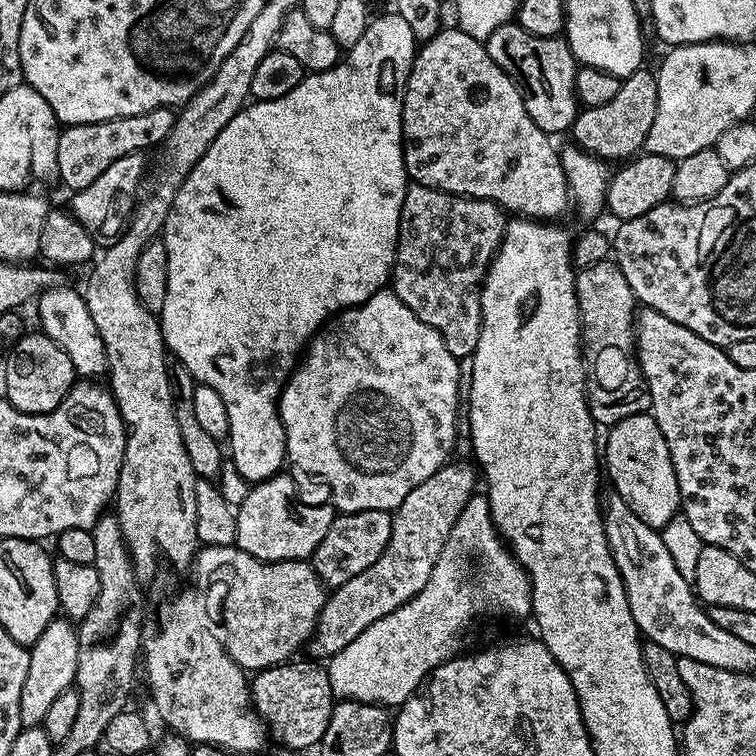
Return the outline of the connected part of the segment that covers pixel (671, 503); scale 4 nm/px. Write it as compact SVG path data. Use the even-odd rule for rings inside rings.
M639 412L630 418L622 418L622 422L611 425L607 429L608 441L603 441L602 444L602 468L606 473L606 480L612 483L611 487L622 498L622 502L626 502L626 506L630 506L630 510L634 510L634 514L638 514L638 518L642 518L642 522L646 522L646 526L663 530L668 523L677 519L678 513L681 511L680 507L680 491L678 490L678 478L674 474L674 462L670 462L670 450L666 446L666 438L662 438L662 430L658 430L658 422L648 412Z

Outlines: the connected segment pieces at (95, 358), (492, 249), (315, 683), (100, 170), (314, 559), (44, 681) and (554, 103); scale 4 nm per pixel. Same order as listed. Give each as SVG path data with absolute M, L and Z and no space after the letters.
M53 286L45 288L35 301L34 309L40 315L39 327L45 336L49 336L62 350L66 350L66 358L74 362L74 370L80 378L100 378L108 371L106 346L102 346L102 334L98 334L98 326L94 326L94 318L90 318L90 310L86 306L83 295L72 288Z
M409 183L406 198L402 202L400 233L396 243L396 265L390 277L391 291L396 293L426 326L438 330L446 342L446 350L458 358L471 357L482 334L482 306L480 289L484 287L484 275L495 258L504 237L506 213L494 202L475 200L469 196L455 196L430 186Z
M299 660L273 664L271 668L261 668L255 673L250 680L252 706L273 741L277 740L288 748L315 749L326 734L326 726L330 726L334 697L327 667L320 665L319 668L316 664Z
M155 108L146 114L134 114L106 122L89 124L69 124L60 128L56 147L56 176L68 187L69 193L82 190L100 177L118 158L126 154L155 149L164 143L170 130L176 124L177 113L170 108Z
M362 510L333 515L322 542L318 542L310 557L311 566L320 583L325 589L334 590L350 582L350 578L362 574L366 566L374 566L374 562L382 558L382 550L386 550L386 542L390 542L391 529L392 512Z
M57 618L50 622L50 626L46 626L46 630L42 630L41 636L28 648L30 666L26 670L26 682L22 685L22 699L18 702L18 714L23 727L41 727L50 705L75 685L79 641L77 625L67 618Z
M515 22L498 26L486 41L490 58L512 79L522 94L526 114L534 118L534 126L549 134L567 133L576 121L578 101L574 90L574 78L578 67L567 39L560 36L538 38Z

